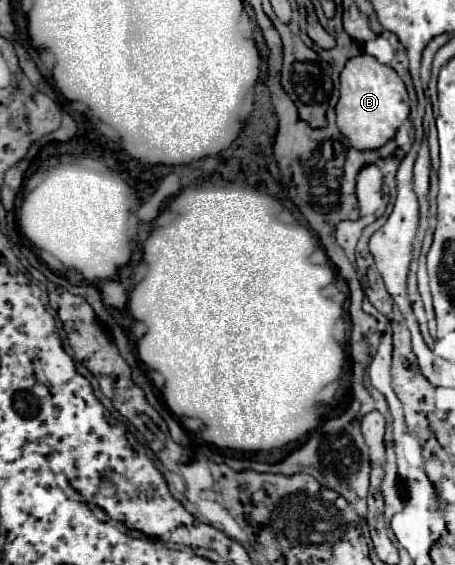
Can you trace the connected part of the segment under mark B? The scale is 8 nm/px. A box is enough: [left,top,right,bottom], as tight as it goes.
[336,53,410,149]

